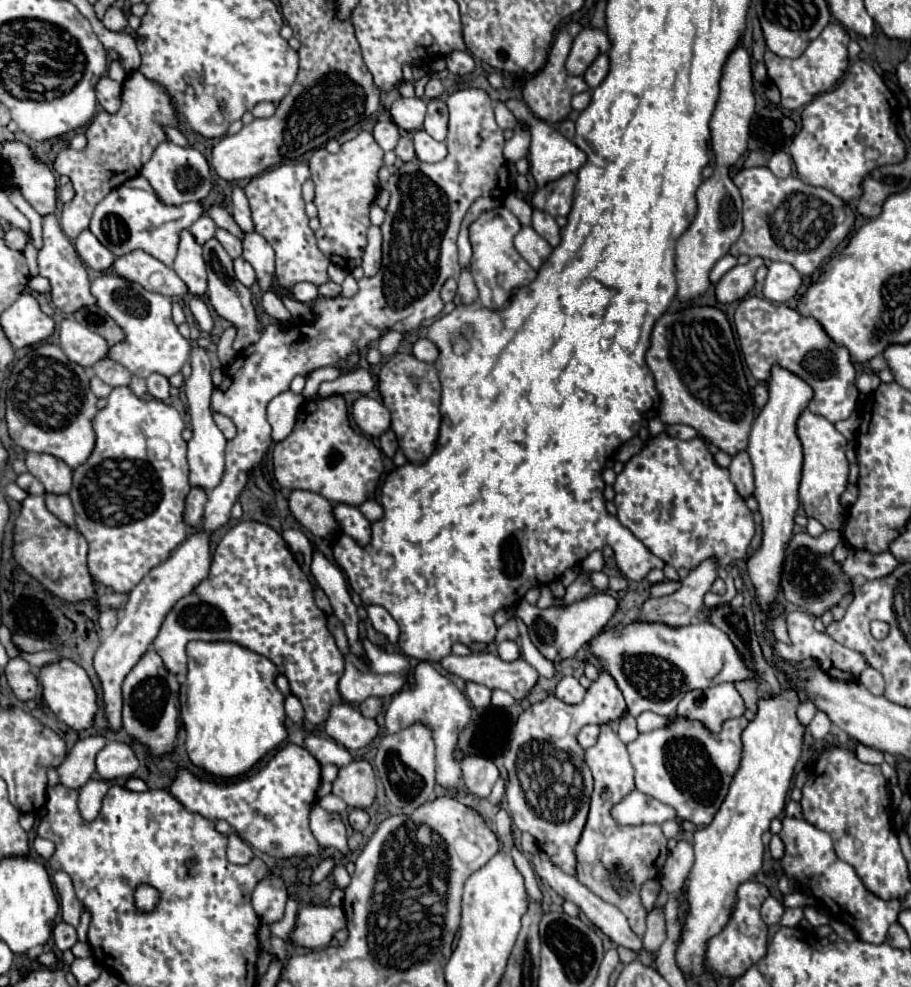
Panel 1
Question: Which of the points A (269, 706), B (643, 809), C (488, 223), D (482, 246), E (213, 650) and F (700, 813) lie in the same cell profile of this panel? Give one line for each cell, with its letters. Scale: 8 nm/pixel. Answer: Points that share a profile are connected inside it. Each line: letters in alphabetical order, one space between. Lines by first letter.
A E
B
C D
F

